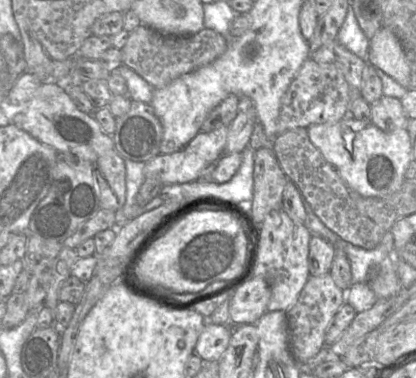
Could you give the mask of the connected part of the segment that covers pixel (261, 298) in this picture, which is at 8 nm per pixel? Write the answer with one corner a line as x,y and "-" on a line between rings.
251,277
235,290
229,305
230,322
232,324
256,324
267,311
271,296
269,286
262,278

